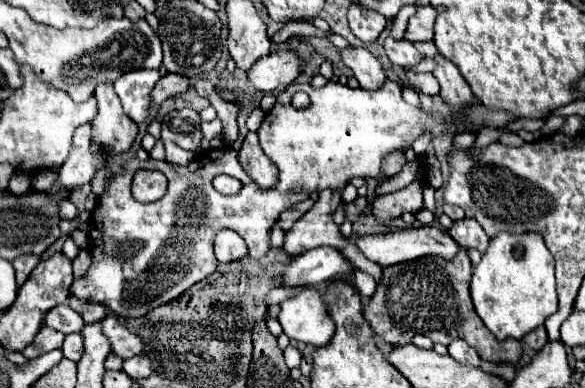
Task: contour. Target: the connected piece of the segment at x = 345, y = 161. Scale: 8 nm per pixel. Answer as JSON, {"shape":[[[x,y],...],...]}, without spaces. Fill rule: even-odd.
{"shape":[[[328,81],[324,87],[314,89],[310,83],[292,83],[280,95],[276,95],[274,109],[265,114],[264,120],[257,131],[260,146],[264,153],[275,162],[280,171],[278,183],[272,189],[260,189],[242,169],[238,163],[238,152],[232,147],[222,147],[216,151],[206,151],[200,157],[196,157],[190,165],[184,167],[184,193],[182,193],[182,167],[172,165],[166,161],[140,161],[132,159],[124,165],[124,171],[112,177],[112,183],[106,191],[106,195],[100,199],[96,209],[90,217],[90,245],[92,251],[92,265],[88,273],[74,281],[72,293],[80,301],[94,301],[104,303],[110,309],[114,309],[116,315],[122,317],[142,317],[148,311],[172,301],[174,297],[182,295],[186,289],[190,289],[194,283],[206,279],[216,271],[216,257],[214,257],[214,237],[220,229],[234,229],[245,240],[248,247],[248,255],[254,259],[264,257],[270,251],[270,231],[274,223],[278,221],[280,213],[290,209],[292,205],[304,201],[314,191],[322,189],[344,189],[350,179],[354,177],[374,177],[382,179],[380,173],[380,161],[390,151],[400,151],[404,145],[412,145],[414,139],[422,131],[430,131],[434,137],[442,133],[446,125],[440,119],[434,119],[426,111],[420,111],[412,105],[408,105],[402,99],[402,87],[396,81],[388,81],[384,89],[366,91],[366,89],[350,89],[348,85],[340,85],[336,81]],[[296,91],[304,91],[310,95],[310,103],[306,109],[296,109],[292,105],[292,95]],[[140,169],[156,169],[168,177],[168,191],[160,201],[154,203],[138,203],[132,193],[132,177]],[[216,175],[232,175],[242,181],[242,188],[236,195],[220,195],[212,187],[212,179]]]}

